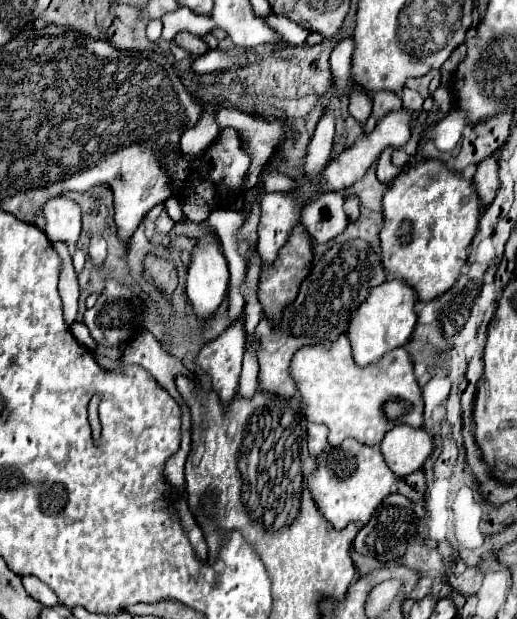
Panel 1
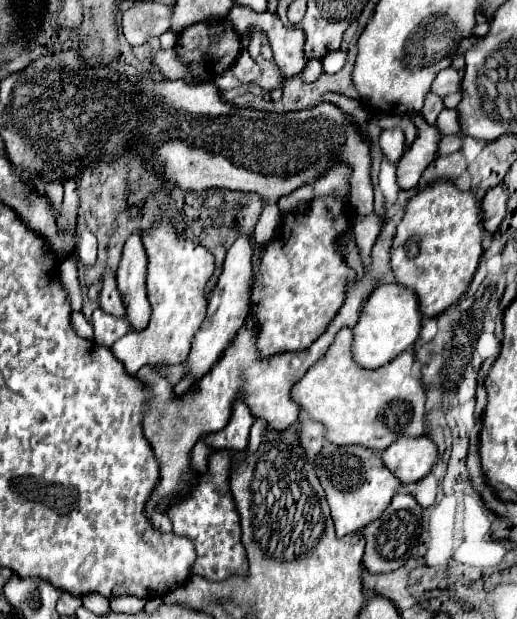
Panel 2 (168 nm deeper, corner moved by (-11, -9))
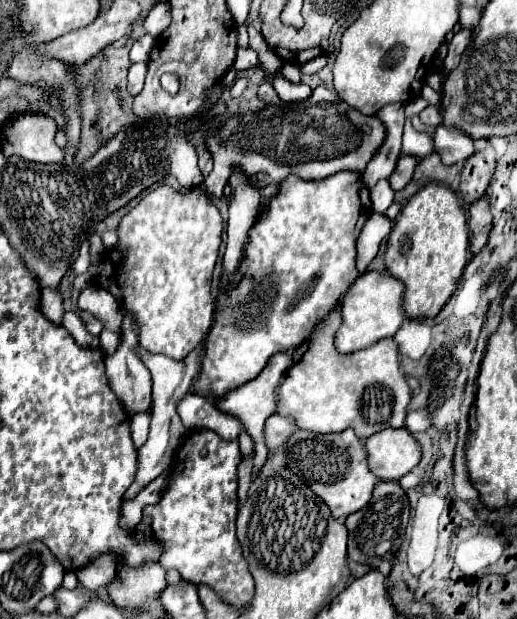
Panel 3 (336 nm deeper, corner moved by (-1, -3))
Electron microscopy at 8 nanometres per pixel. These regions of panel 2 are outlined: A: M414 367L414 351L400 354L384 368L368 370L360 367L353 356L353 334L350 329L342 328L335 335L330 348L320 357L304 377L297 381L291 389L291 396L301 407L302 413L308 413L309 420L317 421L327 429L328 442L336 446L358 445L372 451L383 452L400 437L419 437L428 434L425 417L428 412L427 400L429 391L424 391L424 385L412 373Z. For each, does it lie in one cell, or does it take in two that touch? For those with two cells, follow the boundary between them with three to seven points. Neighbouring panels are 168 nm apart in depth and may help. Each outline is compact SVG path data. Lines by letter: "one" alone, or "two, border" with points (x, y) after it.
A: one

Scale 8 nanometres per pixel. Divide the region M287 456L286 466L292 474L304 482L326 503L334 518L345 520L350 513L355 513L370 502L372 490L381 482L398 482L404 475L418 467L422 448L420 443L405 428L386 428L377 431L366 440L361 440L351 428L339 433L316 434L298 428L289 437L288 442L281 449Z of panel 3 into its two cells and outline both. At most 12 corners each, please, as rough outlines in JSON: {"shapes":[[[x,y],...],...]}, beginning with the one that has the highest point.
{"shapes":[[[298,428],[286,466],[345,520],[381,481],[351,428]],[[405,428],[364,440],[370,471],[398,482],[418,467],[422,448]]]}

